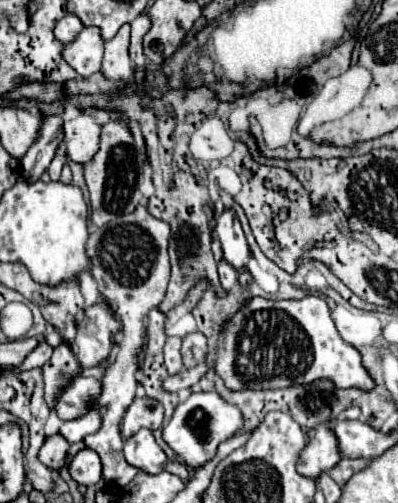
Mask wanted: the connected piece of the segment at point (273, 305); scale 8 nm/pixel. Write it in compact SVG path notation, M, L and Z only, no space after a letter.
M308 294L304 300L266 300L266 298L256 298L252 300L250 304L244 306L244 310L240 310L226 326L224 330L224 338L222 338L222 346L218 346L216 350L216 360L214 360L214 372L218 376L222 376L224 384L230 386L230 390L242 390L242 388L252 388L252 390L272 390L272 388L286 388L286 386L292 386L292 384L310 384L318 378L330 378L338 388L362 388L362 390L372 390L374 388L374 382L372 378L368 376L368 372L362 368L362 362L360 362L360 352L356 348L352 348L350 344L346 344L334 322L332 322L332 316L330 316L330 308L326 304L324 298L316 296L316 294Z

